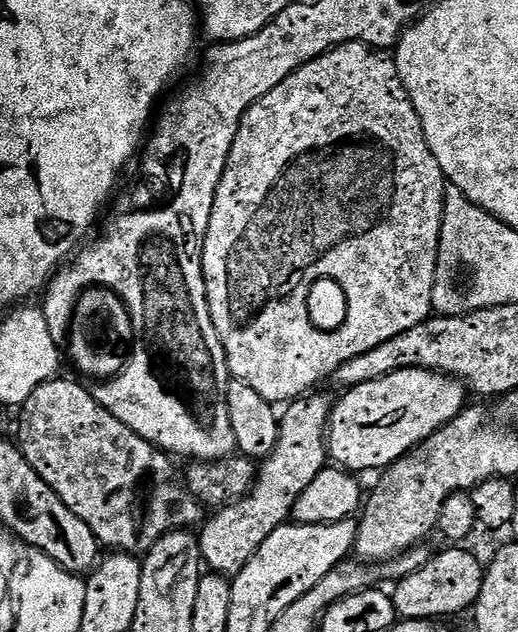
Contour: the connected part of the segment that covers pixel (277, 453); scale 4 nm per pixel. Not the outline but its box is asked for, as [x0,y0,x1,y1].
[197,391,333,579]

